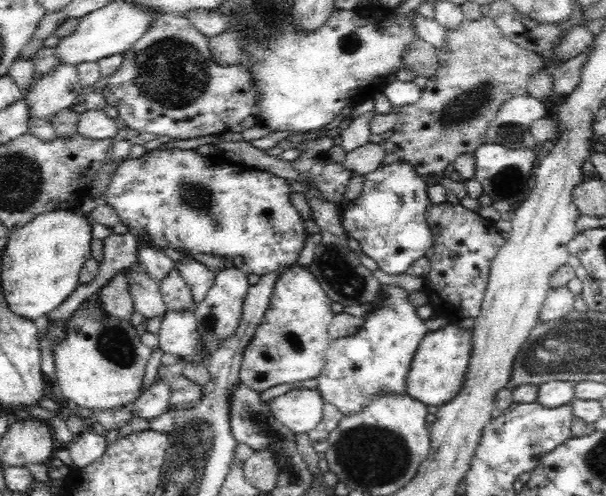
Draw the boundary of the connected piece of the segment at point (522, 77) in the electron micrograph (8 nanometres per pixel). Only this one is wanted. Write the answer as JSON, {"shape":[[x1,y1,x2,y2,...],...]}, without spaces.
{"shape":[[486,16,480,21,466,19,454,31,447,29,447,44,438,49,437,54,439,70,433,76,427,77,425,88,417,102,401,107,397,113,394,131,384,135,380,142,386,152,382,166,397,161,407,162,428,185,441,182,447,166,457,156,473,153,480,144,485,143,489,123,497,116,501,104,514,96,529,95,527,85,531,75,548,65,541,53,525,50,511,43,511,40,501,33,497,24]]}

